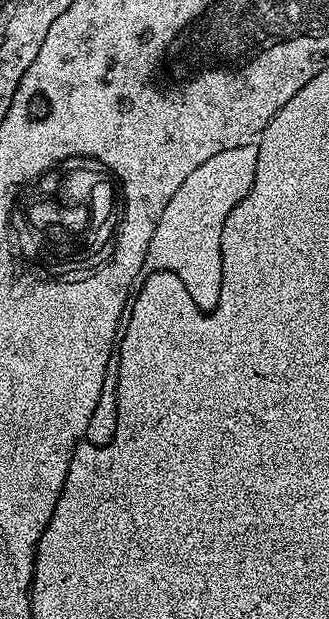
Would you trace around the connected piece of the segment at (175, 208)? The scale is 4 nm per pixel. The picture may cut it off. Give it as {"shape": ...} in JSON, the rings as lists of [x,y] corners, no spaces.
{"shape":[[[255,145],[233,147],[205,159],[197,171],[193,171],[177,195],[169,199],[161,219],[157,219],[157,231],[149,239],[149,251],[139,272],[139,281],[167,273],[177,275],[184,290],[190,292],[199,303],[203,315],[214,316],[221,312],[222,284],[225,283],[223,266],[223,228],[229,211],[249,195],[253,179],[257,175],[257,148]]]}

